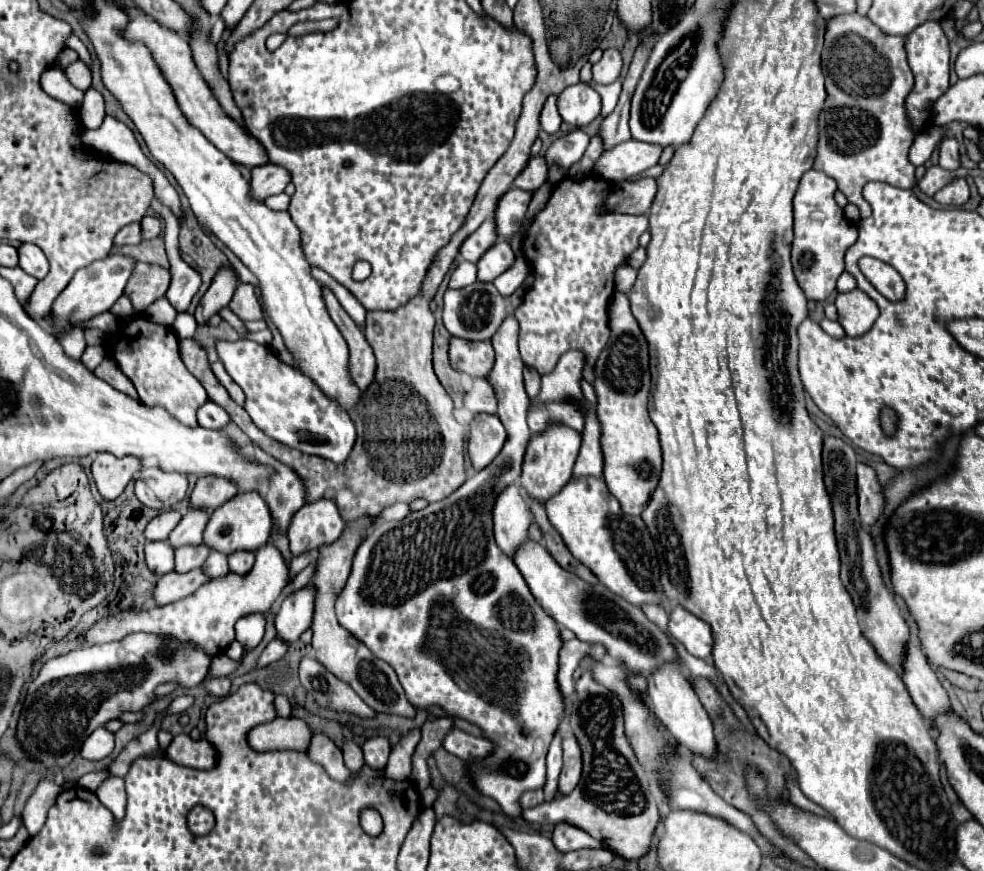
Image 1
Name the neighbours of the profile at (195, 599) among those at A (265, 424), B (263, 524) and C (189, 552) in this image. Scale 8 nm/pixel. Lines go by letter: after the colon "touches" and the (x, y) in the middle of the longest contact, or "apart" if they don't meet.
A: apart
B: touches (261, 546)
C: apart

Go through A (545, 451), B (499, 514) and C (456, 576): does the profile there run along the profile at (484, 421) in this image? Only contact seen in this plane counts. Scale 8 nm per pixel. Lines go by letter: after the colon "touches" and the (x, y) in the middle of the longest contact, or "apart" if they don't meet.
A: apart
B: apart
C: touches (501, 448)

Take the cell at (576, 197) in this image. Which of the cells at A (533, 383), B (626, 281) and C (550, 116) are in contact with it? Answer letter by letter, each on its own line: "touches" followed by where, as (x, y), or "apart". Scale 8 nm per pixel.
A: touches (534, 368)
B: touches (613, 274)
C: apart

